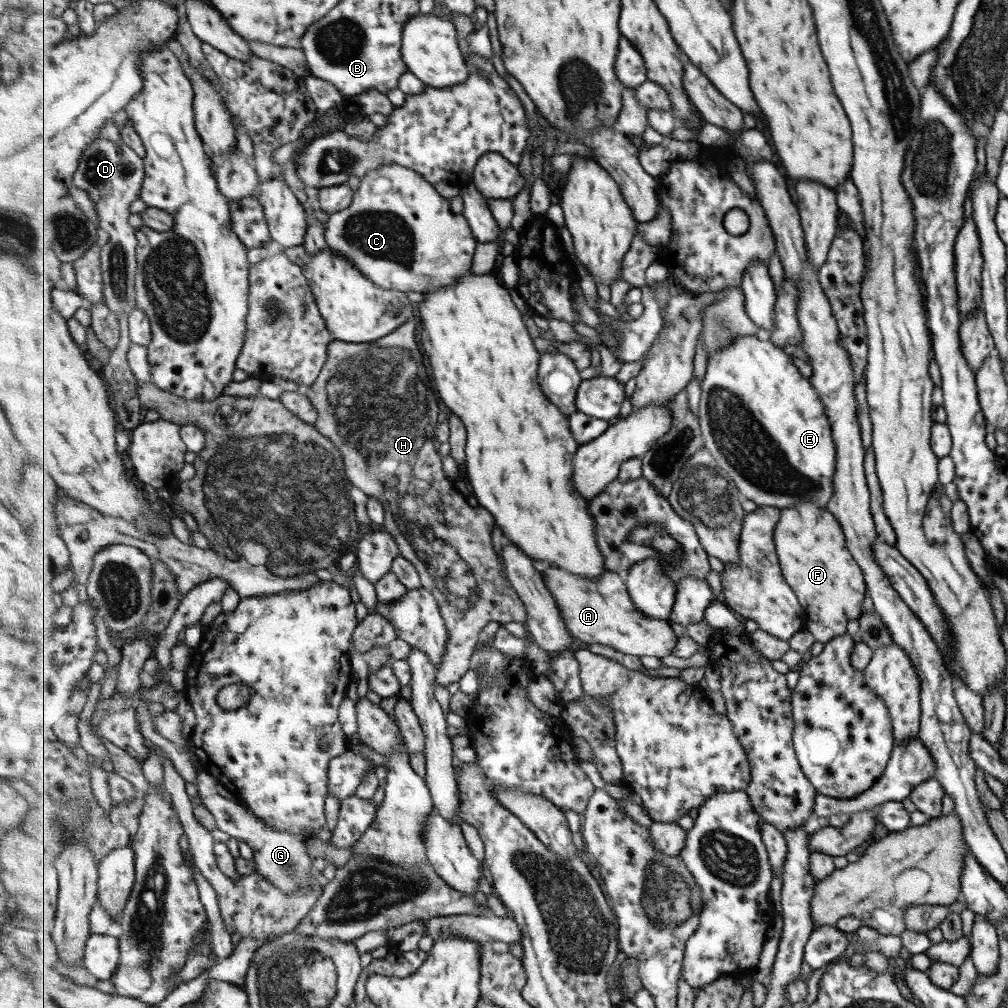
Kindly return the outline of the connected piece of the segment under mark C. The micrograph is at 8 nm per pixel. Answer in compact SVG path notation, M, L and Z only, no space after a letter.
M397 163L384 164L379 168L372 170L360 179L358 189L355 191L356 196L353 199L352 205L341 212L336 212L326 218L326 239L328 247L336 250L342 256L346 256L351 262L355 262L360 270L364 271L367 278L371 278L373 282L386 290L399 290L403 293L417 292L427 294L441 289L442 286L456 285L464 274L467 274L473 266L473 256L475 256L475 248L477 248L476 235L472 231L472 226L467 222L467 218L462 213L455 214L451 210L451 202L449 198L444 198L435 190L433 184L419 174L417 171L407 167L401 166Z

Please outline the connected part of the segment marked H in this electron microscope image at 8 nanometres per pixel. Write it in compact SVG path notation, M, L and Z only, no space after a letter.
M414 316L397 331L374 342L349 343L335 340L332 345L329 345L329 360L327 364L325 364L320 377L310 385L305 393L318 410L318 419L314 426L326 438L331 439L335 446L341 449L341 452L344 454L344 461L346 462L346 473L353 486L361 489L368 497L371 495L377 497L383 503L383 506L387 510L384 528L395 537L400 554L416 566L422 581L422 586L430 590L438 600L444 621L449 627L450 637L446 653L444 654L442 663L438 667L437 683L451 689L453 683L459 682L469 670L473 669L476 649L482 640L480 635L483 634L482 630L489 622L497 622L500 624L519 622L526 624L525 622L527 622L529 614L519 593L515 590L512 582L509 581L507 567L504 564L503 558L499 558L497 552L495 552L495 548L493 548L491 534L493 534L493 528L495 528L496 525L495 515L490 513L485 507L471 506L471 504L467 502L467 493L461 492L459 488L457 488L457 484L454 480L447 477L445 470L443 470L443 462L441 462L439 455L439 444L436 439L436 425L438 425L437 422L439 422L439 412L445 408L441 403L438 392L435 392L434 382L431 382L431 376L429 376L431 370L427 370L427 366L425 366L423 350L421 350L421 346L417 344L415 330L417 330L417 316Z

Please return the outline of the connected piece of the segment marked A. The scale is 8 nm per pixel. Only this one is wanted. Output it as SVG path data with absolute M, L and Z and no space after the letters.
M553 565L551 570L545 570L542 578L545 580L547 588L555 597L557 604L561 606L562 617L564 618L567 628L575 638L586 644L602 644L609 646L615 651L625 654L639 656L655 656L658 659L663 656L672 654L673 649L677 646L680 637L673 632L669 620L663 618L651 618L640 610L633 602L632 595L629 594L624 574L613 573L605 576L599 576L599 580L587 580L581 576L571 574L569 570L561 570L557 565Z

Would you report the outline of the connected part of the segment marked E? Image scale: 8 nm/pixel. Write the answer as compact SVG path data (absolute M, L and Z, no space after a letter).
M737 336L737 340L731 345L722 346L716 350L715 356L708 362L707 370L702 380L702 399L700 400L700 424L705 447L715 457L719 466L726 470L732 480L737 483L739 490L745 498L752 500L758 506L777 507L788 509L801 504L801 501L815 503L824 507L829 500L835 496L833 489L833 474L835 474L835 460L837 450L833 441L832 426L829 424L827 413L825 413L823 402L818 391L812 386L809 378L803 378L799 368L793 364L791 356L785 354L780 346L769 340L769 336L757 338L757 336Z

